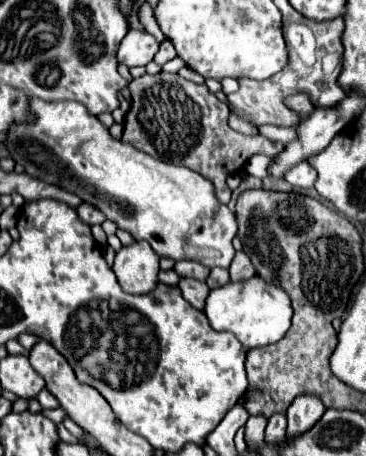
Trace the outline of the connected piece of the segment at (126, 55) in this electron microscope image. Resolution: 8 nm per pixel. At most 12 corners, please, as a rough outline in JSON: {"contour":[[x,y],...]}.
{"contour":[[130,30],[118,48],[118,64],[146,66],[158,52],[148,32]]}

